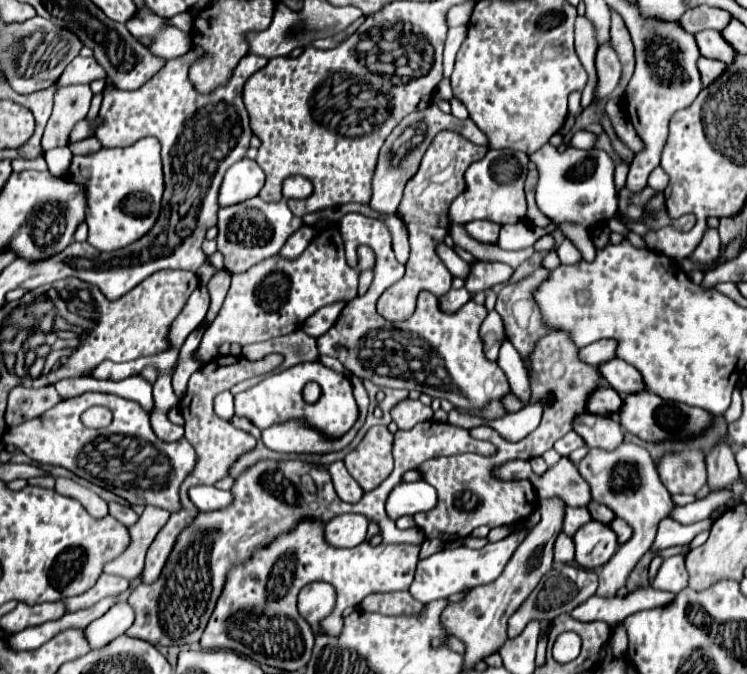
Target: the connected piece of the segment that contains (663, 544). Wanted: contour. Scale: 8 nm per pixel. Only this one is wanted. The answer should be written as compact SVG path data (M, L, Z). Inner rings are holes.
M670 518L662 520L662 524L658 524L658 532L656 532L656 540L654 540L654 550L664 550L676 544L690 544L690 540L694 540L694 536L698 536L702 530L708 530L712 526L712 520L700 520L696 524L680 524L674 522Z

